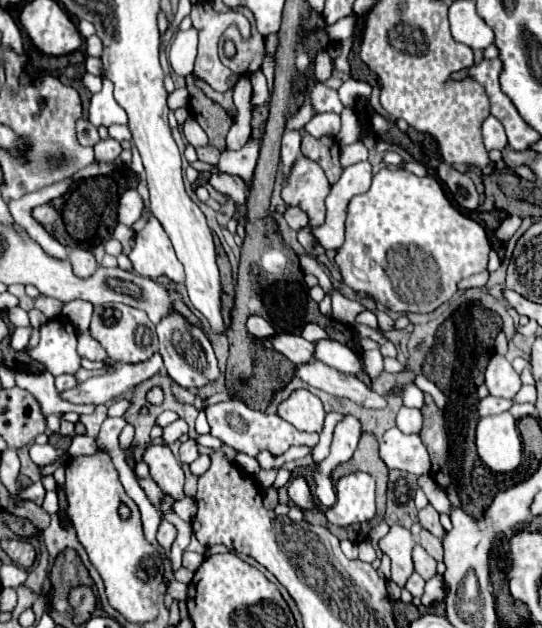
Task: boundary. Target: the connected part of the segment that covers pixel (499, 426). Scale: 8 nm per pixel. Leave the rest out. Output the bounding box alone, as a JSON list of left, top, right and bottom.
[476,412,522,472]

